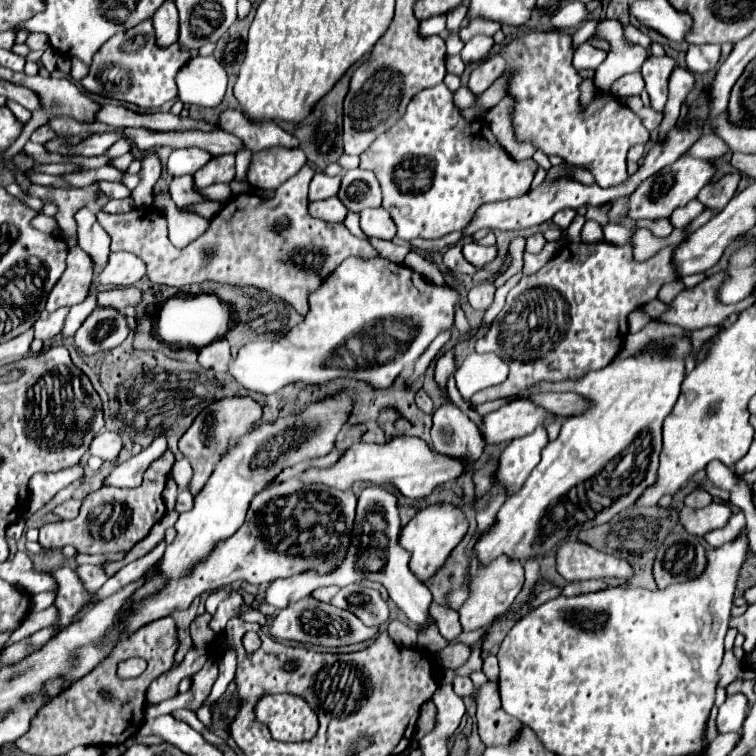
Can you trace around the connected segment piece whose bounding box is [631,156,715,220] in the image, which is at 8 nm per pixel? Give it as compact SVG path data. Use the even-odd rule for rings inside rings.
M681 156L677 162L657 172L657 176L649 176L637 186L637 190L631 194L633 196L633 220L669 216L675 208L685 206L689 200L697 198L697 192L711 180L713 172L715 170L707 160Z

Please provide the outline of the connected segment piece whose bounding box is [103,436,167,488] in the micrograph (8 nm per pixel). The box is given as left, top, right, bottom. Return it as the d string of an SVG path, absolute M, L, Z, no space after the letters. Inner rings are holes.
M157 436L147 448L143 448L137 456L131 456L127 462L117 464L111 474L103 480L103 486L119 486L119 488L135 488L141 484L143 472L147 466L163 456L167 450L165 436Z

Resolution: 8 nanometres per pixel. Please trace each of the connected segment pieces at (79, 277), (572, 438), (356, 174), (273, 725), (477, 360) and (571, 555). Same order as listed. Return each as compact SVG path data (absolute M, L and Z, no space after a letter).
M73 246L67 256L65 276L55 284L47 298L47 312L55 312L57 306L75 306L89 294L93 280L93 260L79 246Z
M659 342L653 344L637 358L613 360L609 366L587 372L577 380L541 381L518 394L518 397L524 397L545 392L579 392L593 400L593 408L563 422L561 434L557 436L557 440L549 442L543 448L541 462L533 468L521 492L507 498L505 504L499 508L495 524L485 534L481 534L473 546L479 566L491 564L499 556L507 556L509 560L519 560L521 556L539 558L545 552L543 546L557 546L569 536L569 532L579 534L581 530L605 524L617 512L629 508L637 500L637 496L641 496L643 488L653 484L657 476L659 452L663 446L663 422L677 402L679 388L685 378L683 360L669 358L657 352L659 346Z
M361 168L347 170L341 182L339 200L351 212L381 206L381 188L377 176L371 170L361 170Z
M297 694L263 696L255 707L255 719L271 730L275 740L283 742L311 740L319 728L317 712Z
M473 352L459 366L455 380L461 396L469 400L475 392L501 384L507 378L507 374L509 374L509 366L499 356Z
M565 542L557 550L557 572L567 580L593 580L593 578L631 578L633 566L615 558L613 554L599 552L585 542Z

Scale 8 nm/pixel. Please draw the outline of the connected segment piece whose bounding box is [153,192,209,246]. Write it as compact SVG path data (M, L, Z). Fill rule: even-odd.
M167 192L161 196L155 196L153 206L159 208L167 216L169 240L175 246L187 246L193 238L199 238L209 228L207 218L203 218L199 214L181 214Z

